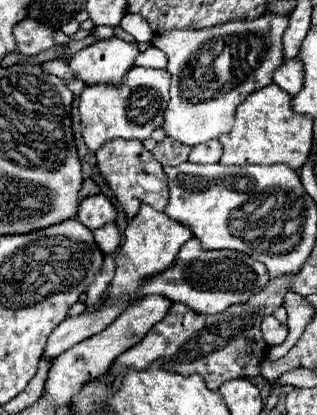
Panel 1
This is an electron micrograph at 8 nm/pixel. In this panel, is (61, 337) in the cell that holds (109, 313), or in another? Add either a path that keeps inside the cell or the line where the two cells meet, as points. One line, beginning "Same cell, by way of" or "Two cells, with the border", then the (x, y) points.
Same cell, by way of (63, 331)

